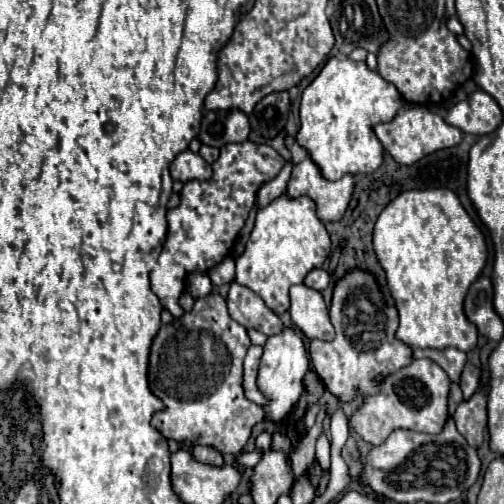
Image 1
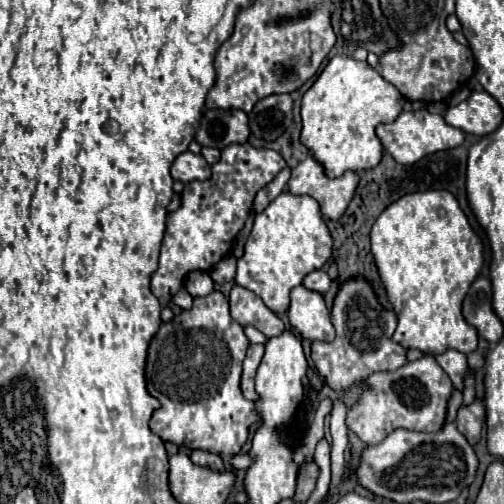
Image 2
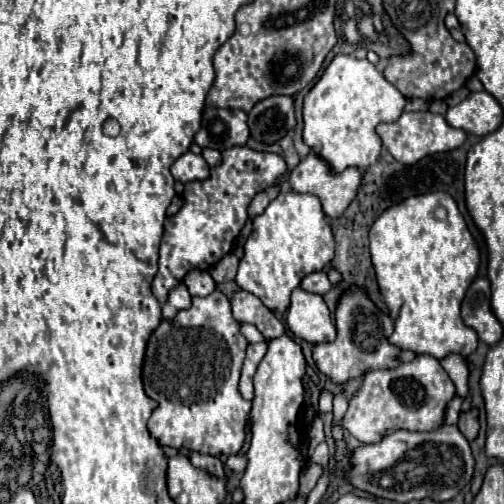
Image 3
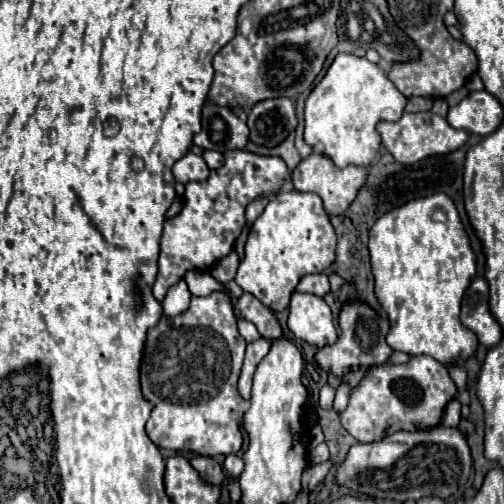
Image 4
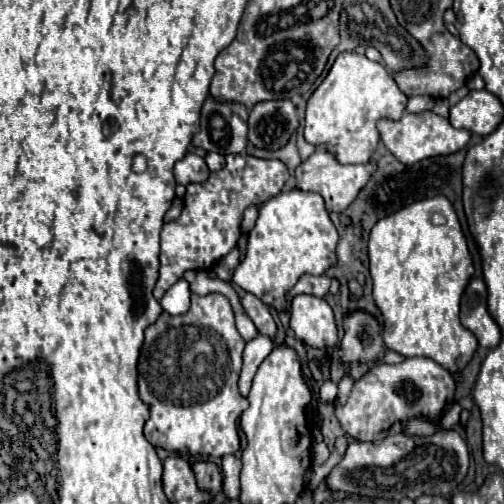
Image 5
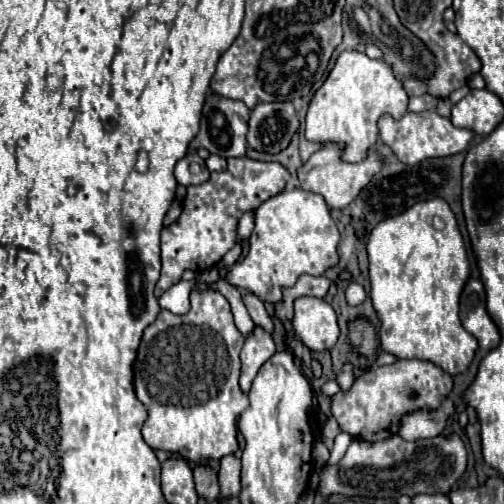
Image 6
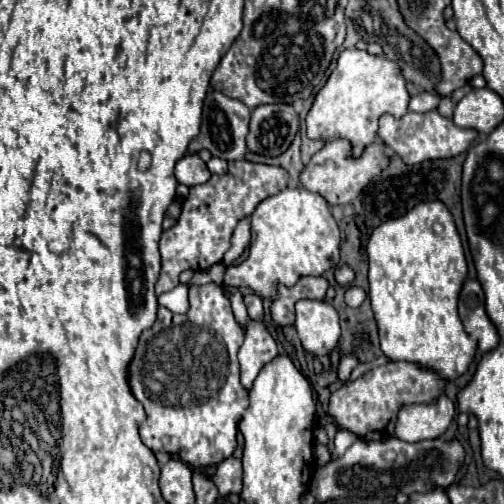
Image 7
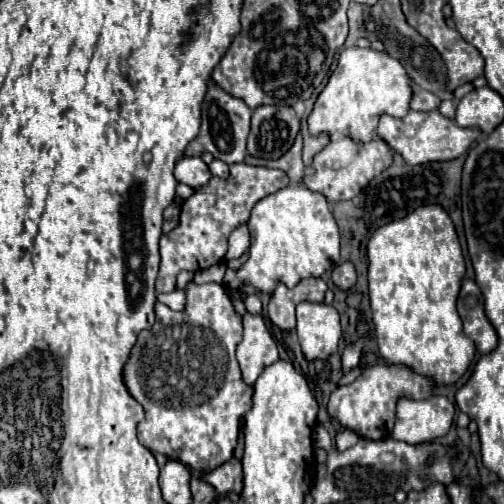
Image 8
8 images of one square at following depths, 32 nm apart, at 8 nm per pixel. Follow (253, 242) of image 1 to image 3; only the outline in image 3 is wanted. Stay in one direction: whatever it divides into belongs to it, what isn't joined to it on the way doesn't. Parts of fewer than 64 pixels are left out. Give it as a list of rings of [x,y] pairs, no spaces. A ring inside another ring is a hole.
[[[280,192],[268,208],[254,218],[252,234],[248,236],[244,244],[244,256],[238,266],[236,284],[252,294],[256,294],[264,306],[268,306],[272,312],[286,312],[290,304],[290,292],[300,284],[300,280],[310,274],[322,270],[330,260],[334,258],[334,236],[328,226],[328,220],[322,212],[320,200],[312,194],[294,194],[294,192]]]

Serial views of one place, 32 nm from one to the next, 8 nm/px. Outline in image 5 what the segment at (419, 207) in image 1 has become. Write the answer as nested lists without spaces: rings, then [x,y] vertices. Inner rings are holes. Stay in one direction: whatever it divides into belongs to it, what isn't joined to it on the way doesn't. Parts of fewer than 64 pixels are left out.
[[[446,196],[416,200],[400,208],[400,212],[392,212],[392,216],[378,220],[369,235],[368,259],[374,282],[372,294],[386,324],[384,344],[404,356],[428,356],[450,372],[462,370],[478,348],[476,336],[464,328],[458,318],[460,298],[474,274],[474,262],[450,200]]]

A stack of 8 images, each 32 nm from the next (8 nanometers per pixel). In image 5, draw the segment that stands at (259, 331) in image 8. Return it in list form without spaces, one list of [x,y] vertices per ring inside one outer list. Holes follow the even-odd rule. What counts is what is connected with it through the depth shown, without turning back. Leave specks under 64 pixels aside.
[[[258,336],[250,342],[246,342],[246,348],[244,348],[244,366],[242,366],[242,374],[240,374],[240,394],[244,398],[248,398],[248,392],[250,392],[250,382],[258,370],[258,366],[262,364],[262,360],[270,354],[270,350],[274,348],[274,342],[266,336]]]

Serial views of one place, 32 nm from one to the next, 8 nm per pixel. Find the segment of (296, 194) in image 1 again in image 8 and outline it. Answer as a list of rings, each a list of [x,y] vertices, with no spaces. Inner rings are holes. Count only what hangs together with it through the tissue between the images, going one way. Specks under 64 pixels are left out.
[[[350,138],[332,140],[322,152],[318,152],[312,160],[314,174],[304,174],[302,182],[306,188],[320,192],[326,196],[328,202],[344,202],[352,200],[374,176],[378,176],[382,170],[386,170],[392,164],[390,146],[382,138],[374,138],[368,144],[358,144]]]

